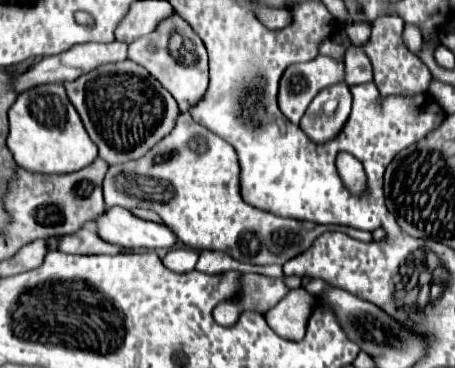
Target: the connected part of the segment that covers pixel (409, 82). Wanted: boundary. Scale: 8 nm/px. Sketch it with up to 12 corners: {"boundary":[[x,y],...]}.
{"boundary":[[400,16],[362,46],[382,96],[426,92],[432,74],[406,48]]}

